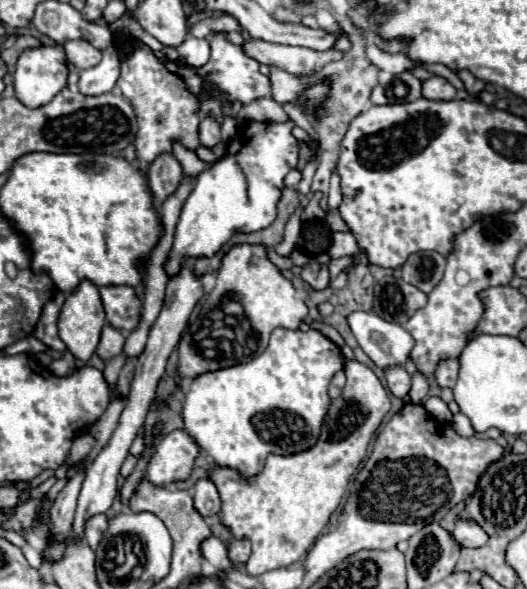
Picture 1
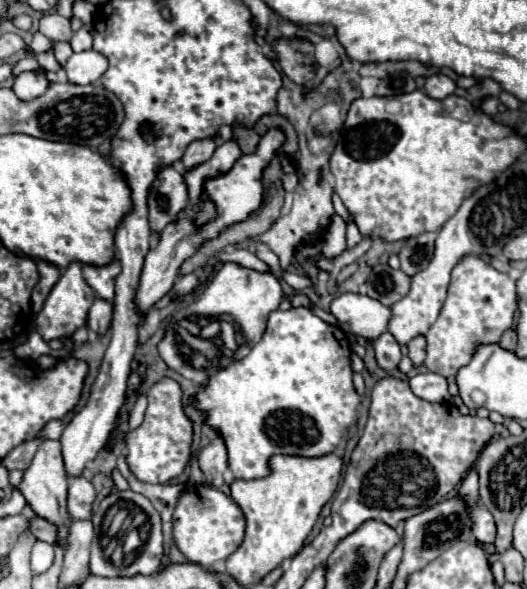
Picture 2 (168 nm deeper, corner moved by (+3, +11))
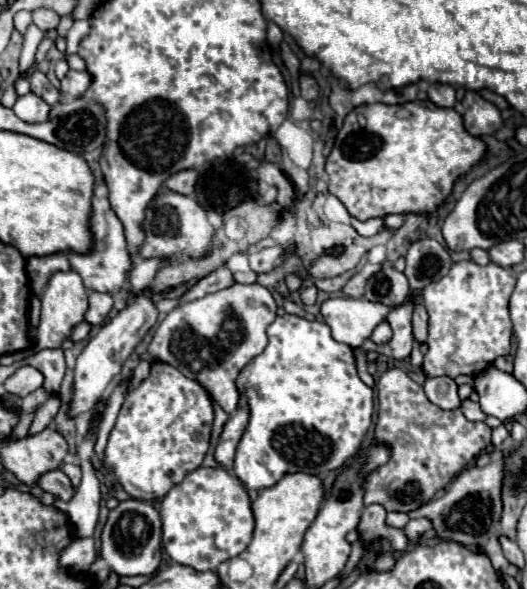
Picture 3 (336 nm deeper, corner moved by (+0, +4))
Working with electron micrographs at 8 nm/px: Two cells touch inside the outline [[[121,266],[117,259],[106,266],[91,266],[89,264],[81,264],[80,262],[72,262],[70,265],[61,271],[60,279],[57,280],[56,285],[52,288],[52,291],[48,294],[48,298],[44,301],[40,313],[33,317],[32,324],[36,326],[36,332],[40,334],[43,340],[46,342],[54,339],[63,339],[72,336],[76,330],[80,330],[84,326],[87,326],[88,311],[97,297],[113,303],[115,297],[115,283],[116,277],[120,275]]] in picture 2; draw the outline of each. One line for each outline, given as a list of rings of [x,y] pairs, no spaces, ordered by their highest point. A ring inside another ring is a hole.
[[[117,259],[106,266],[82,265],[86,283],[94,290],[96,297],[113,303],[115,297],[116,277],[120,275],[121,266]]]
[[[72,262],[61,271],[60,279],[48,294],[40,313],[33,317],[32,324],[36,326],[36,332],[46,342],[54,339],[63,339],[72,336],[76,330],[87,326],[88,311],[97,299],[96,293],[86,280],[84,280],[82,265],[80,262]]]

